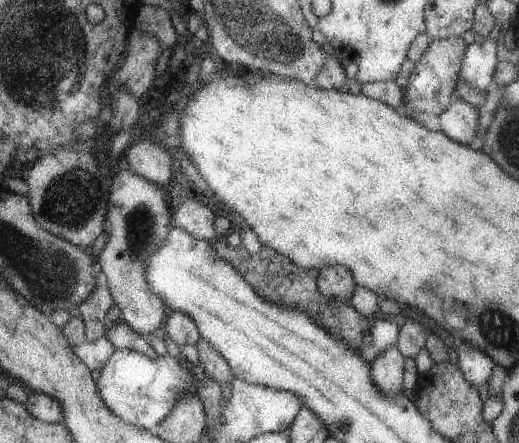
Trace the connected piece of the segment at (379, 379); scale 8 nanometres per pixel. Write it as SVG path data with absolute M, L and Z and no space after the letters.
M393 345L370 364L374 385L385 395L399 395L405 392L402 388L404 360L405 357Z

